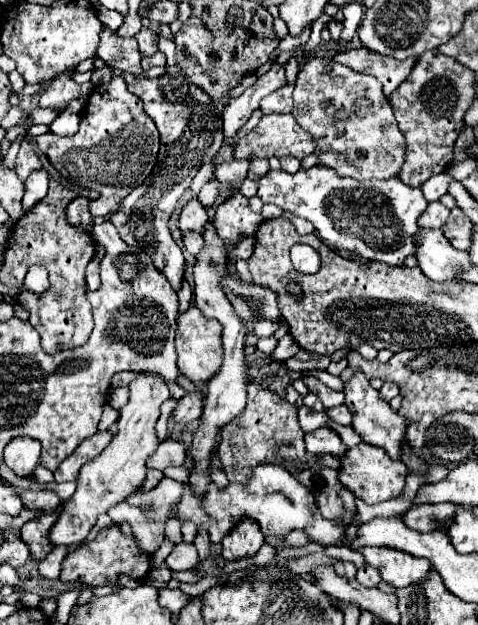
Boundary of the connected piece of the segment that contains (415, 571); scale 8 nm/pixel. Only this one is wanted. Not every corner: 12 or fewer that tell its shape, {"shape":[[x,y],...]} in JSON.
{"shape":[[387,547],[359,549],[385,583],[409,587],[429,575],[429,561]]}

